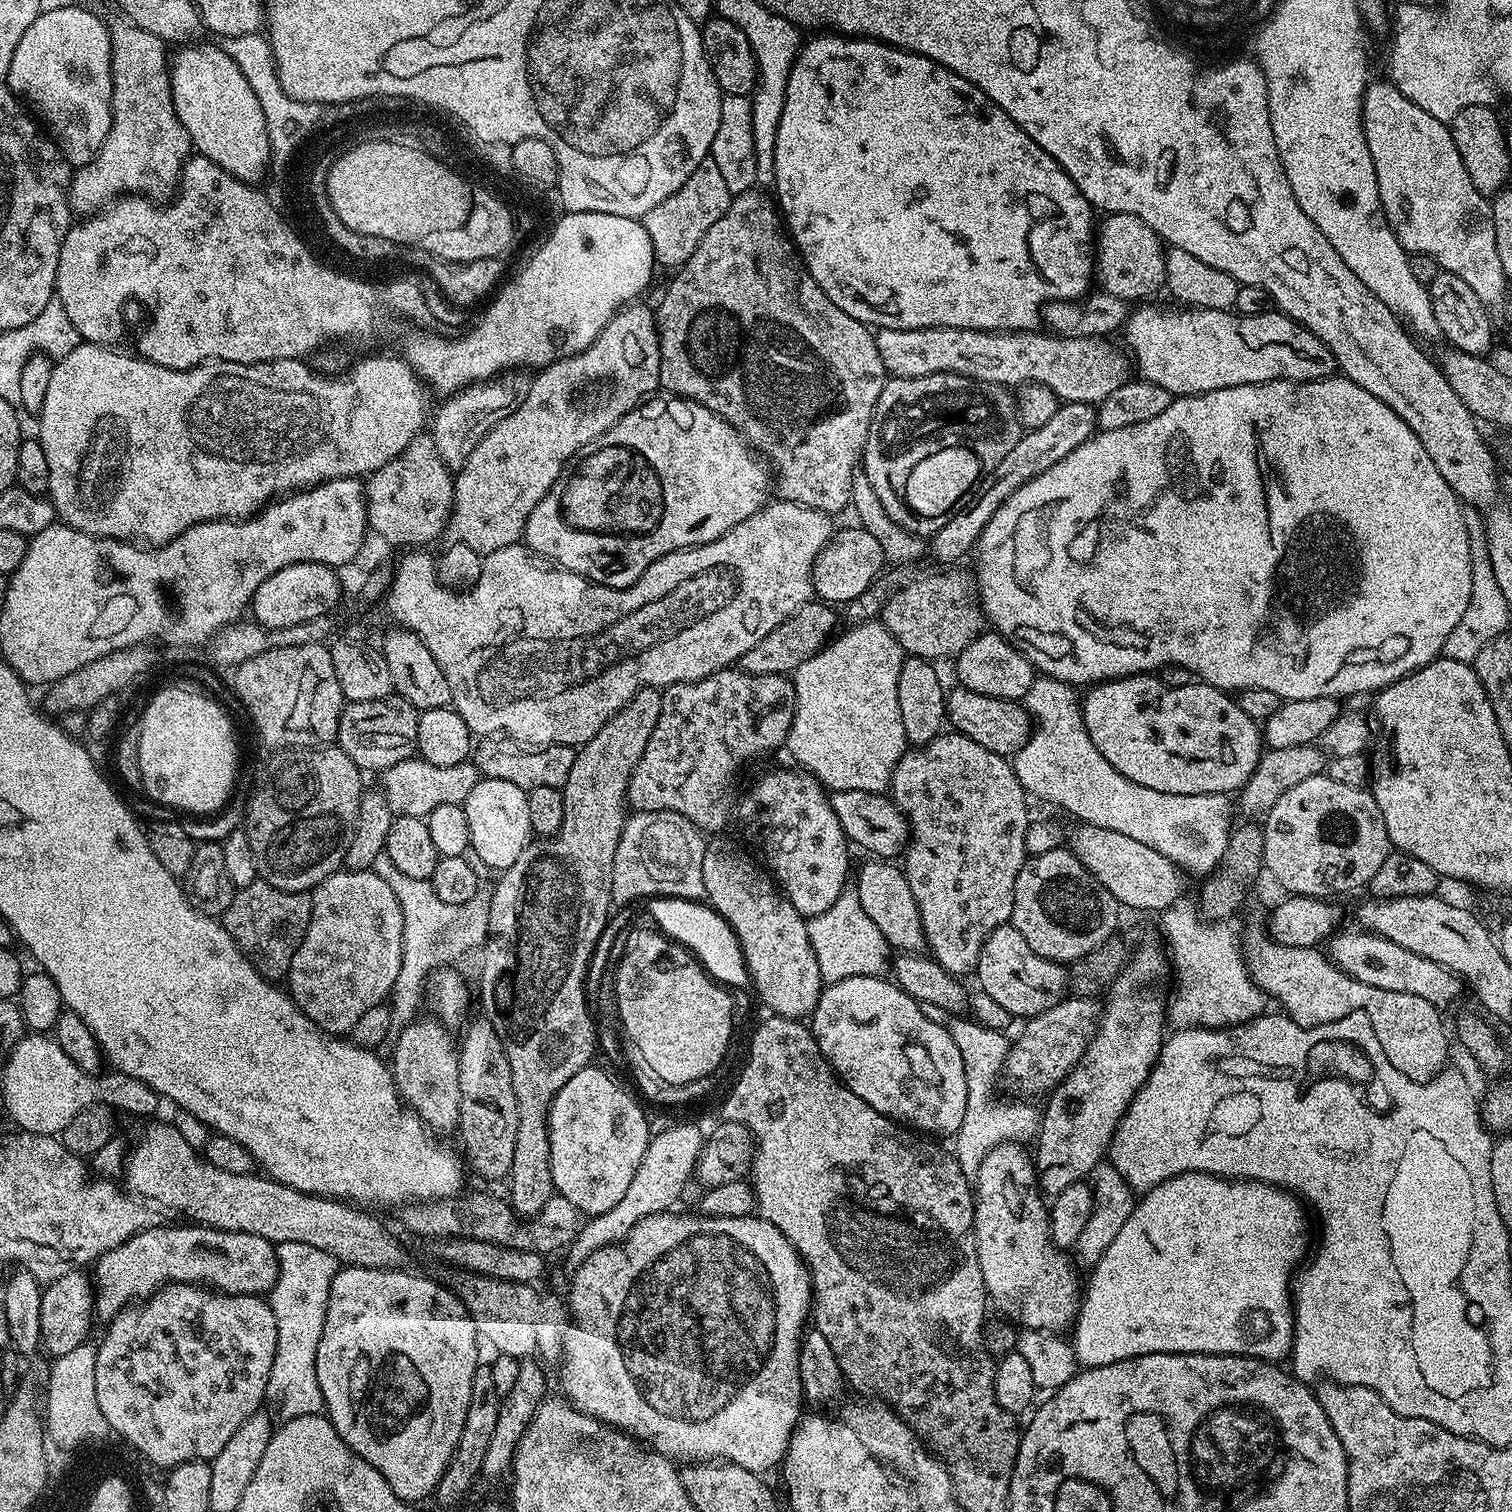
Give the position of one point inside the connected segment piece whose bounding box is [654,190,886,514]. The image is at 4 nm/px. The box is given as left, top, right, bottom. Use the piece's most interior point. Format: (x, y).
(744, 330)

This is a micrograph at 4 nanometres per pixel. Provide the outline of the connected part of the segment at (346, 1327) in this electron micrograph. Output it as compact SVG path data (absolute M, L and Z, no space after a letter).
M341 1267L330 1286L330 1298L326 1306L326 1322L322 1326L322 1338L318 1342L316 1355L316 1373L318 1386L322 1386L326 1415L331 1420L334 1430L356 1451L362 1459L370 1462L386 1482L390 1482L390 1490L398 1494L398 1498L409 1502L424 1500L435 1493L438 1482L458 1446L458 1434L462 1434L462 1426L466 1422L466 1406L470 1406L470 1390L474 1382L474 1374L478 1367L476 1361L476 1344L478 1333L470 1318L466 1306L451 1287L435 1284L424 1276L411 1276L405 1270L395 1268L354 1268Z

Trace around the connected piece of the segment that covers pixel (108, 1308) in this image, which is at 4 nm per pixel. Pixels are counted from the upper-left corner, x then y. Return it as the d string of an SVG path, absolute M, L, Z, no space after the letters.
M180 1222L177 1228L163 1228L157 1226L155 1228L147 1228L145 1232L134 1234L134 1238L130 1238L126 1242L122 1242L122 1246L118 1246L114 1250L110 1250L105 1256L101 1256L99 1260L95 1261L94 1269L94 1291L96 1294L96 1310L94 1313L97 1321L111 1322L117 1314L124 1308L129 1307L133 1302L143 1302L149 1296L153 1296L159 1288L163 1288L165 1284L171 1282L174 1284L199 1284L207 1286L212 1290L219 1290L228 1293L229 1296L254 1296L257 1294L271 1293L272 1287L276 1285L278 1278L278 1258L276 1257L276 1245L271 1244L266 1238L260 1238L258 1234L246 1234L245 1232L227 1232L221 1228L206 1228L203 1226L193 1226L188 1222Z

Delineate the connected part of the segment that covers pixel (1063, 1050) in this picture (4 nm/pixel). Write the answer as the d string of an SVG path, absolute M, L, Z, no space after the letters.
M1073 995L1060 1000L1058 1006L1052 1006L1050 1010L1029 1016L1023 1021L1024 1036L1014 1040L1004 1059L1004 1072L1016 1083L1018 1091L1028 1096L1043 1097L1072 1071L1096 1032L1102 1011L1101 1005L1096 1003L1093 997Z

